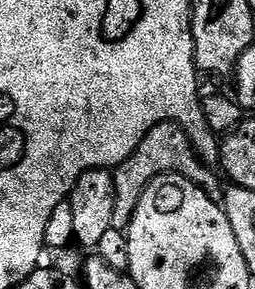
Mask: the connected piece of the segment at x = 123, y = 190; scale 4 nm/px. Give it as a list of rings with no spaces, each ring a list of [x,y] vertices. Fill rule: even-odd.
[[[161,122],[153,126],[148,136],[140,140],[136,152],[132,152],[132,156],[128,156],[128,160],[121,162],[113,171],[116,184],[116,212],[112,212],[112,230],[129,230],[130,221],[136,212],[138,201],[142,199],[142,193],[153,178],[158,178],[162,174],[184,176],[201,188],[213,202],[221,203],[224,198],[223,179],[218,179],[206,166],[209,165],[194,151],[194,145],[186,135],[185,128],[177,122]]]

